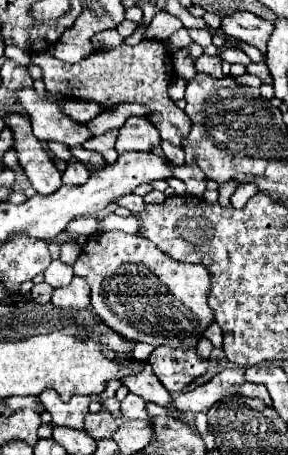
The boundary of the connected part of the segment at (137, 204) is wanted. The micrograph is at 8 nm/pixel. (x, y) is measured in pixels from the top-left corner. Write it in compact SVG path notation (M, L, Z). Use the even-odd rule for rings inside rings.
M125 194L125 196L119 196L119 198L115 200L115 204L117 204L117 206L125 206L125 208L129 208L133 214L137 214L137 212L141 212L141 210L145 208L143 198L137 196L137 194Z

